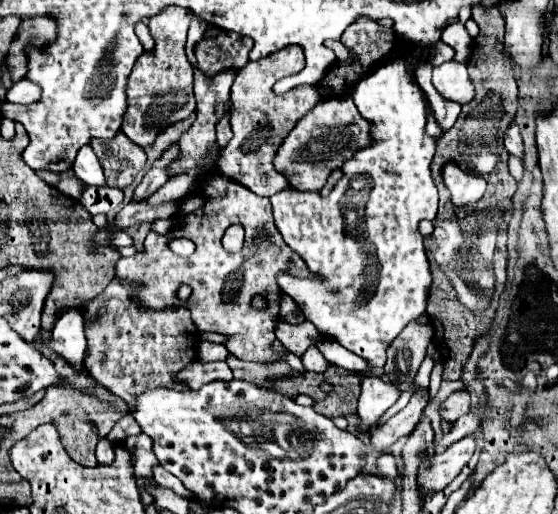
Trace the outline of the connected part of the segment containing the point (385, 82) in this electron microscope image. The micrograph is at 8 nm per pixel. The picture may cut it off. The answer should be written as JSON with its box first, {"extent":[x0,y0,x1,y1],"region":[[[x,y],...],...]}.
{"extent":[270,58,438,370],"region":[[[396,58],[354,86],[352,100],[358,106],[360,116],[370,122],[372,144],[356,150],[356,154],[346,160],[342,166],[344,176],[334,184],[334,190],[326,198],[318,192],[294,190],[292,186],[286,186],[270,196],[278,232],[316,276],[296,278],[286,272],[278,272],[278,288],[296,302],[304,318],[318,328],[320,336],[334,338],[346,350],[364,358],[368,362],[368,370],[382,368],[386,364],[388,346],[402,332],[406,322],[426,312],[428,288],[432,284],[428,258],[424,252],[424,236],[420,234],[418,224],[420,220],[434,220],[438,212],[438,190],[430,174],[436,138],[428,136],[424,130],[430,102],[424,90],[414,84],[416,78],[412,70],[414,66],[410,60]]]}

